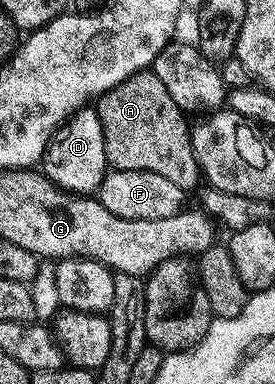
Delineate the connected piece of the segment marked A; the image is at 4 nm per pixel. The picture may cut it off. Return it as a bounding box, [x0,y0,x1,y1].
[95,72,199,187]

